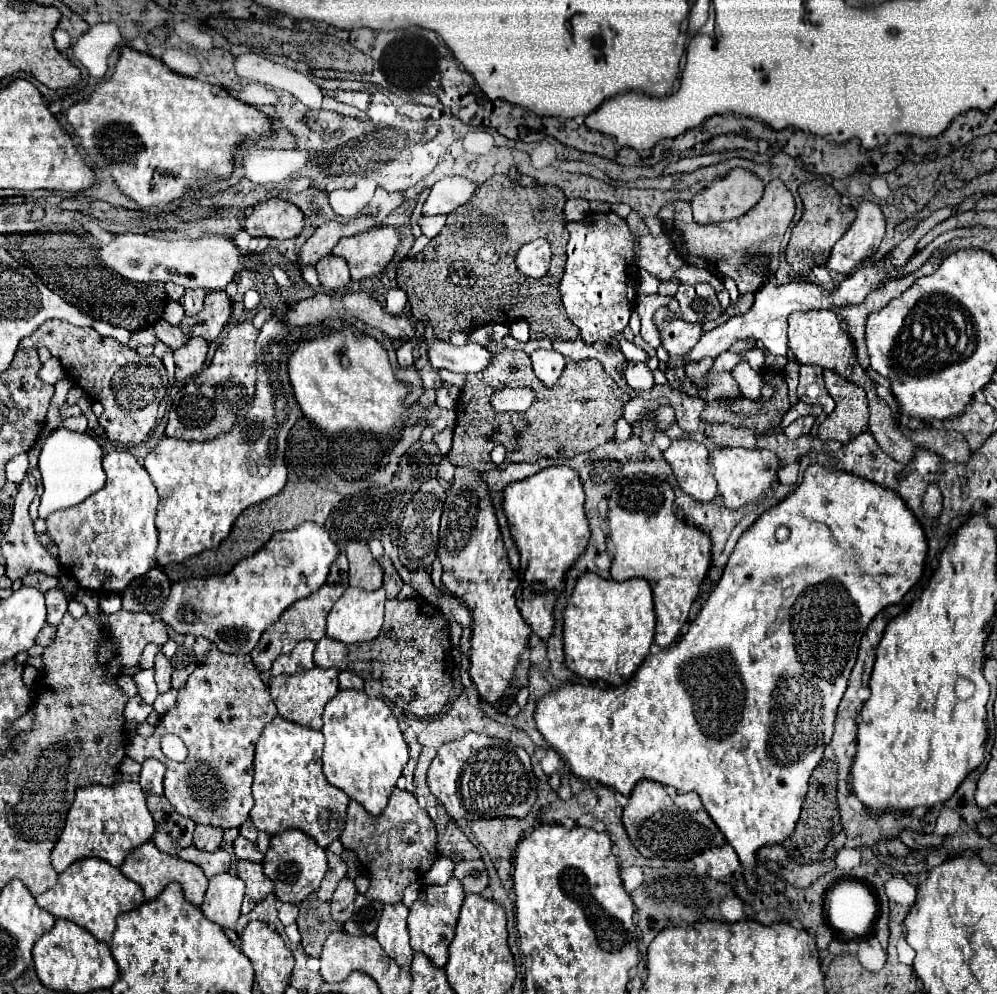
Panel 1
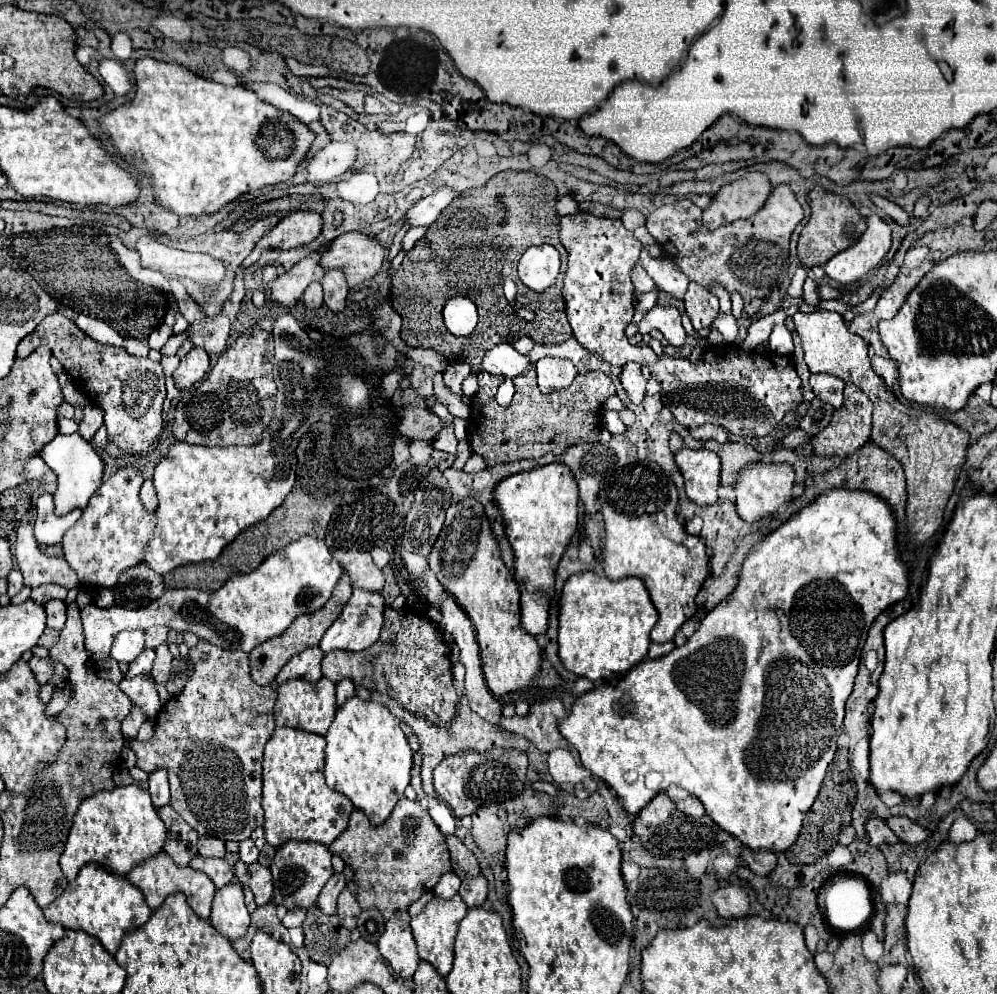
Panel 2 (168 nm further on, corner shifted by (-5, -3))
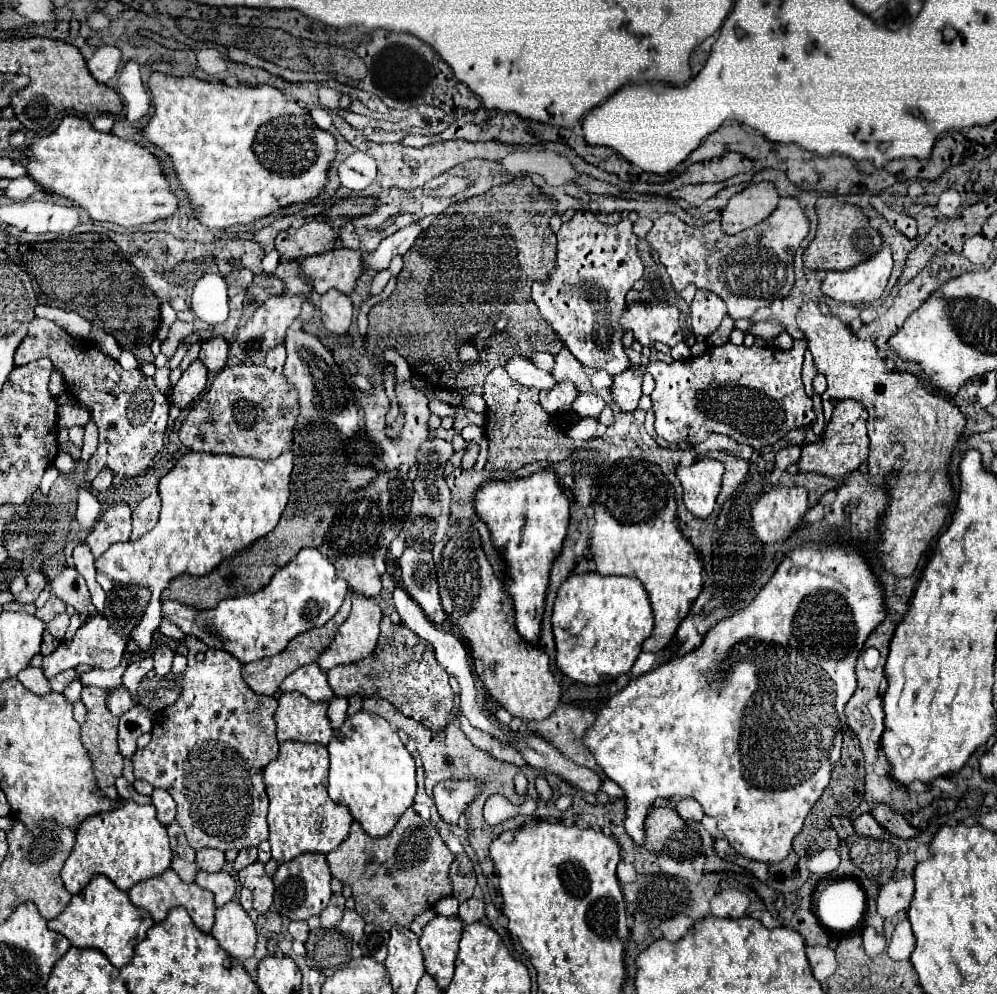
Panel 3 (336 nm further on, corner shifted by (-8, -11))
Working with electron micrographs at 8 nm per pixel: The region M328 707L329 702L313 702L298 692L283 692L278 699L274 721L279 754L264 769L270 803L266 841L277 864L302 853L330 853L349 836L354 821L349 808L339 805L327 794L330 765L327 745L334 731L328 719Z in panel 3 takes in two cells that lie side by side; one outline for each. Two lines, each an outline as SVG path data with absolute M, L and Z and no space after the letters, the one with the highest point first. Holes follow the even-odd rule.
M283 692L278 699L274 721L276 723L276 738L284 741L299 741L310 744L329 745L333 736L333 727L328 719L329 702L313 702L298 692Z
M284 741L280 743L277 757L265 767L264 783L270 803L266 841L277 864L286 863L302 853L330 853L349 836L354 821L351 811L327 794L329 765L327 746Z

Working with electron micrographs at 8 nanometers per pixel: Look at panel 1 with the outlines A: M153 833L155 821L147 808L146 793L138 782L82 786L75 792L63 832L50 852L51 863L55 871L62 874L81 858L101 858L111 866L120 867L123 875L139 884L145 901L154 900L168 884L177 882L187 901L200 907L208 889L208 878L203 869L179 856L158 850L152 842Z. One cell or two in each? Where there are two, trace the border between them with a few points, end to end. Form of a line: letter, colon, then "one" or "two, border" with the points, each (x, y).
A: two, border (151, 839), (147, 839), (132, 849), (124, 858), (121, 866)

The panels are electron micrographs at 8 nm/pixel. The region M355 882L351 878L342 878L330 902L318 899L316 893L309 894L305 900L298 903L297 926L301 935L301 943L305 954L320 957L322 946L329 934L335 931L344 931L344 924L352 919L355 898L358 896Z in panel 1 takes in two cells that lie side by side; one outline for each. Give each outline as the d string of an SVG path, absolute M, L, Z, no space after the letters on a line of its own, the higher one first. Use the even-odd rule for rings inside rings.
M342 878L330 900L330 913L337 923L344 925L352 919L355 898L358 896L355 882L351 878Z
M316 893L298 903L297 926L301 935L300 946L305 954L313 957L320 957L329 934L344 931L344 926L331 916L330 902L319 900Z

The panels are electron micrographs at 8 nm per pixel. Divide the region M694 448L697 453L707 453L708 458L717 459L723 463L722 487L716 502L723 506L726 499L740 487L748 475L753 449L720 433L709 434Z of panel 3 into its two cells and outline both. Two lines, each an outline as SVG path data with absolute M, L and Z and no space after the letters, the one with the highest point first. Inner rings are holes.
M712 433L702 440L702 443L694 446L697 453L726 452L736 455L740 459L750 460L753 449L749 445L737 443L734 439L720 433Z
M726 452L707 453L707 457L721 461L724 466L721 492L719 492L716 502L716 504L723 506L726 499L740 487L748 475L750 460L740 459L740 457Z

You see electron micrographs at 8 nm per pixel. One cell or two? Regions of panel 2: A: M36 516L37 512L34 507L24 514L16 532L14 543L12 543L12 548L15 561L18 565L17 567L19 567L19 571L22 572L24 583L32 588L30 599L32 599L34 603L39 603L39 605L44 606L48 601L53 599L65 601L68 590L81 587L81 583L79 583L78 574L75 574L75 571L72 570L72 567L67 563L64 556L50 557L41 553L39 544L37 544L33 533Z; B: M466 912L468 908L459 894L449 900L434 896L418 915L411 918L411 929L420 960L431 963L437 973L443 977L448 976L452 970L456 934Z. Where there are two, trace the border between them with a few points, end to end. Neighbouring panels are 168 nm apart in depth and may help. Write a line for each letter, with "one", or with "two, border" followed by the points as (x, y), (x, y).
A: two, border (32, 588), (46, 583), (54, 583), (60, 584), (67, 590)
B: one

